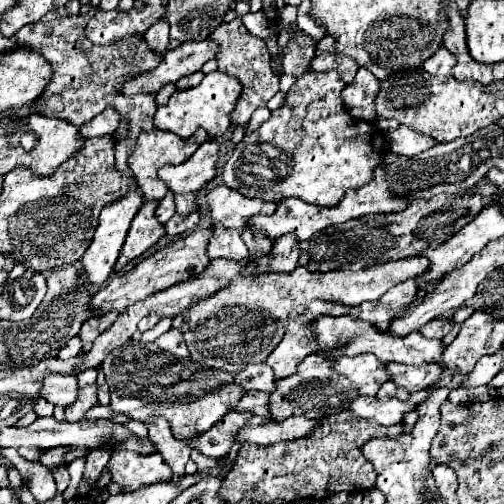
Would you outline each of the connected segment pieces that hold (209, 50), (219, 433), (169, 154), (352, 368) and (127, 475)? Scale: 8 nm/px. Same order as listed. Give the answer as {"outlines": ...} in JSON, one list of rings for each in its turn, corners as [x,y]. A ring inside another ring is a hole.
{"outlines":[[[[209,41],[181,43],[177,49],[167,51],[165,59],[147,75],[141,75],[141,93],[157,93],[165,83],[175,83],[179,77],[199,71],[201,65],[213,59],[217,47]]],[[[231,411],[223,415],[207,433],[203,433],[199,439],[187,441],[191,447],[195,447],[199,453],[207,457],[219,457],[227,455],[227,451],[233,447],[233,439],[237,431],[245,425],[245,421],[251,417],[251,413],[237,413]]],[[[153,129],[151,133],[141,133],[139,139],[137,139],[137,145],[135,145],[135,151],[133,151],[133,155],[129,157],[127,163],[129,163],[131,171],[135,173],[137,185],[139,185],[139,189],[143,191],[145,199],[157,199],[157,201],[159,201],[159,199],[165,197],[167,187],[165,187],[165,183],[157,177],[157,171],[159,171],[163,165],[167,165],[167,163],[177,165],[177,163],[187,161],[187,159],[197,151],[197,147],[203,145],[203,143],[207,143],[207,141],[209,141],[209,135],[205,135],[205,131],[195,131],[191,139],[181,139],[179,135],[173,135],[171,131],[161,131],[161,129]]],[[[371,353],[339,357],[331,367],[335,373],[345,375],[361,395],[377,395],[377,389],[387,381],[385,365]]],[[[113,451],[107,471],[111,475],[111,483],[119,485],[123,493],[171,479],[171,469],[165,465],[159,453],[137,455],[133,451]]]]}

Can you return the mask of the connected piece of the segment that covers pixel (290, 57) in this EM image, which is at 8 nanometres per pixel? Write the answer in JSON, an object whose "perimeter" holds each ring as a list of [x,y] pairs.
{"perimeter":[[[309,35],[301,39],[291,39],[285,47],[285,59],[283,59],[283,73],[299,77],[309,69],[309,61],[313,57],[313,45],[317,41],[311,39]]]}

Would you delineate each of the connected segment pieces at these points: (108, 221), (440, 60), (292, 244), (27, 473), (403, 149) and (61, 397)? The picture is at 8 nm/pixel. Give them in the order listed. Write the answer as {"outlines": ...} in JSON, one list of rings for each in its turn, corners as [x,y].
{"outlines":[[[[133,191],[133,193],[125,195],[125,197],[121,197],[119,201],[115,201],[115,203],[111,203],[111,205],[103,207],[103,211],[101,211],[101,215],[99,215],[99,225],[97,225],[95,235],[93,235],[93,241],[91,241],[91,245],[87,247],[85,255],[81,257],[83,275],[85,275],[85,279],[87,279],[87,283],[89,283],[91,287],[99,287],[99,285],[103,285],[103,283],[109,279],[109,275],[111,275],[111,271],[113,271],[113,267],[115,267],[115,261],[117,261],[117,257],[119,257],[121,245],[123,245],[123,241],[125,241],[125,235],[127,235],[127,231],[129,231],[131,219],[133,219],[135,213],[139,211],[141,203],[143,203],[141,193],[139,193],[139,191]]],[[[441,47],[441,51],[437,51],[437,55],[429,57],[429,61],[423,63],[423,69],[431,75],[449,75],[453,65],[455,65],[455,57],[445,47]]],[[[283,235],[273,243],[273,249],[269,253],[269,267],[275,273],[289,273],[297,267],[299,249],[295,235]]],[[[13,451],[11,461],[13,461],[15,469],[21,473],[21,477],[29,479],[29,491],[33,493],[37,503],[49,501],[53,495],[57,495],[55,479],[47,467],[43,467],[41,463],[31,463],[31,461],[23,459],[17,451]]],[[[405,125],[387,133],[385,141],[387,141],[389,153],[393,153],[393,155],[417,155],[417,153],[437,145],[437,141],[433,137],[421,135],[421,133],[409,129]]],[[[47,375],[43,381],[43,389],[41,389],[41,397],[47,399],[51,405],[61,405],[61,407],[69,407],[75,403],[79,393],[77,387],[77,379],[75,375]]]]}

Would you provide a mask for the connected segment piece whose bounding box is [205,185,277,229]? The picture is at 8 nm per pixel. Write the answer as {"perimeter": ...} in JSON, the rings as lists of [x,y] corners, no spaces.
{"perimeter":[[[219,185],[207,193],[207,207],[211,223],[221,223],[223,227],[243,229],[247,219],[253,215],[271,215],[275,211],[275,203],[267,203],[261,199],[247,199],[237,191]]]}

